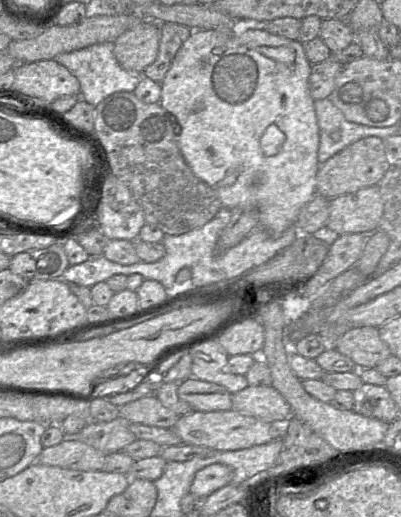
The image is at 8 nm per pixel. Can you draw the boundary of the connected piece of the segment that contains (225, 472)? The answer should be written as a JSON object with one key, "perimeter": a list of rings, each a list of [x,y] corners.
{"perimeter":[[[212,464],[199,470],[190,486],[190,493],[202,501],[213,492],[231,483],[233,468],[223,464]]]}

